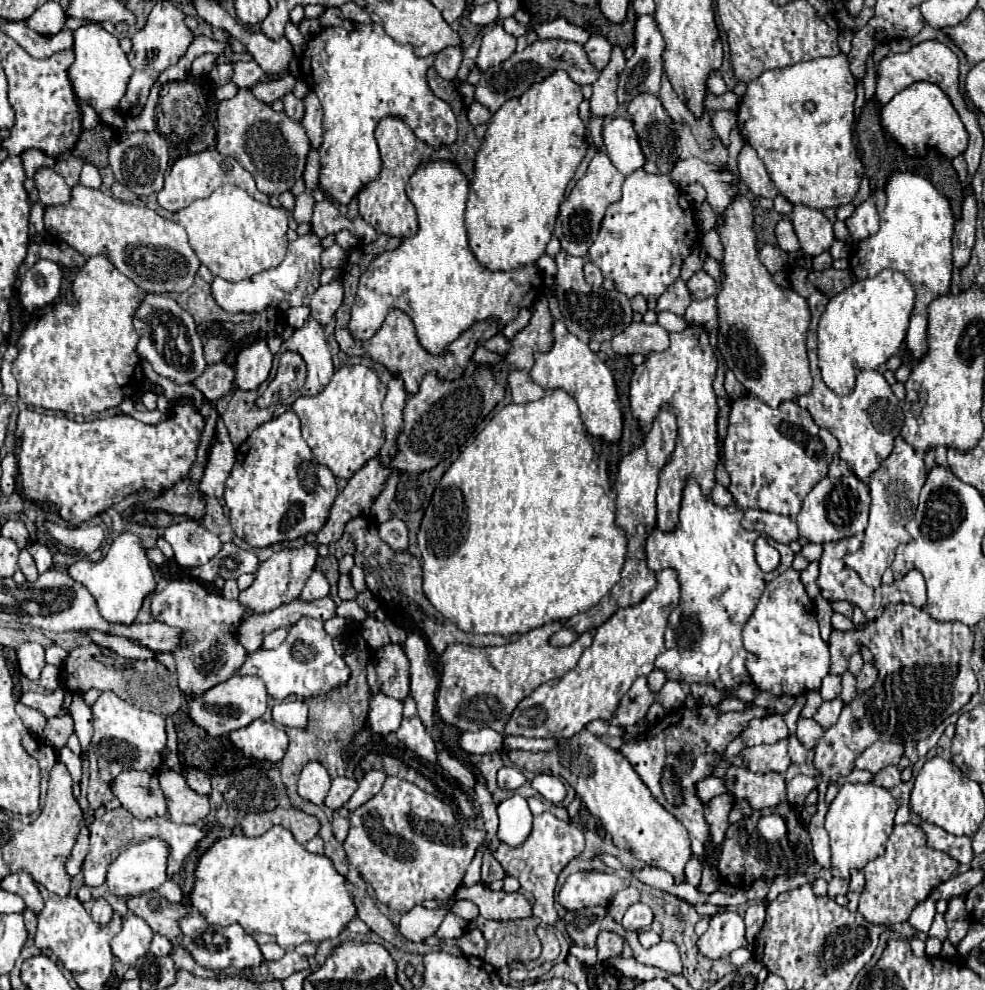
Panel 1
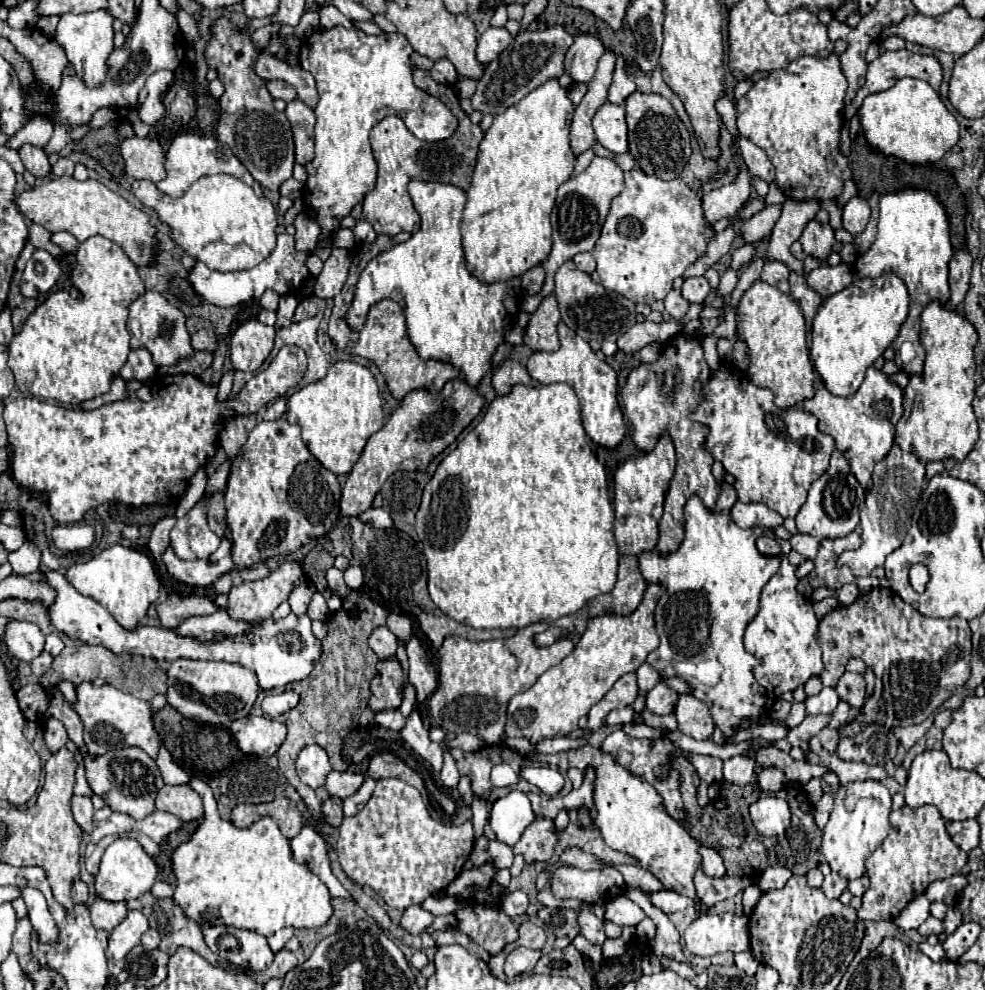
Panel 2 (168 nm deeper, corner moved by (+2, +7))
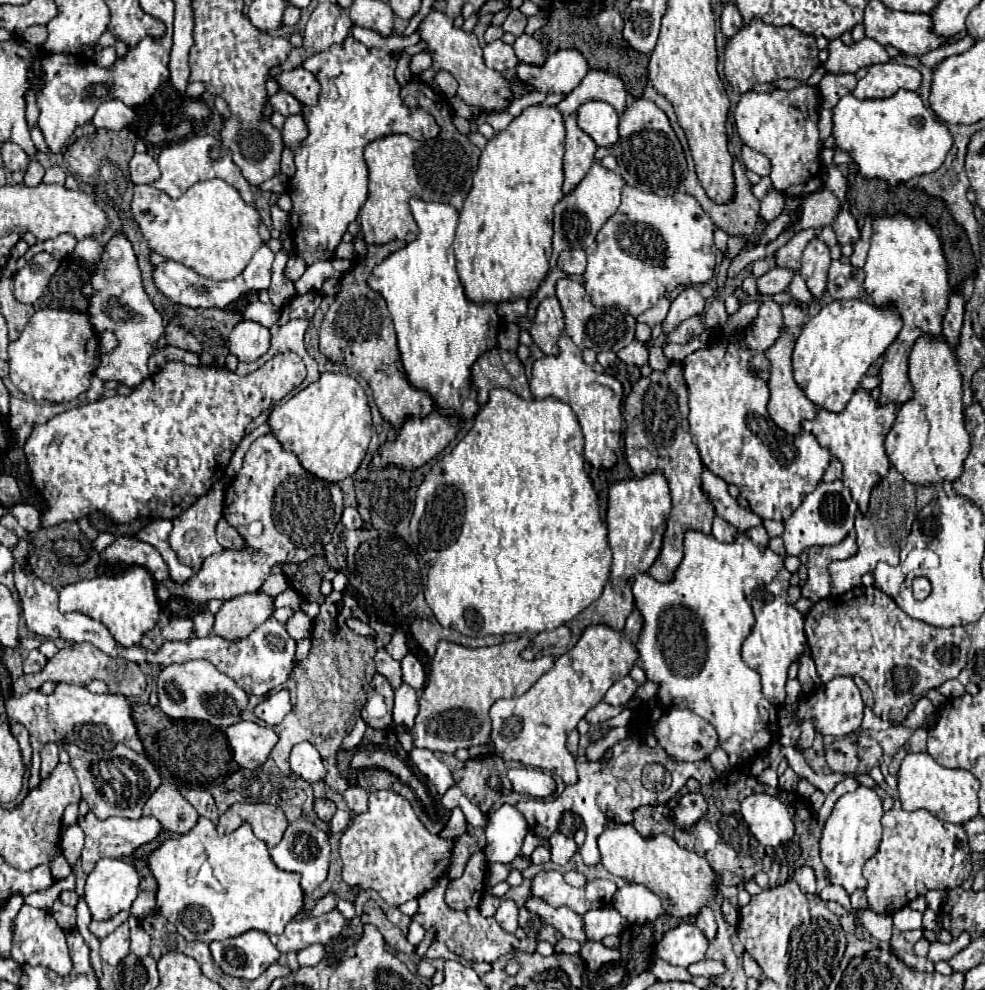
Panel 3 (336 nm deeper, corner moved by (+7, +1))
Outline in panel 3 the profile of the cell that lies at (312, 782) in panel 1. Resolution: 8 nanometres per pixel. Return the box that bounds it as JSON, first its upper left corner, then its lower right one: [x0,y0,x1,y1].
[290,742,326,784]

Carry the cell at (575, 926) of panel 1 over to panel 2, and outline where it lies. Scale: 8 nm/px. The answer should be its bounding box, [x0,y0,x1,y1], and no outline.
[537,908,579,938]

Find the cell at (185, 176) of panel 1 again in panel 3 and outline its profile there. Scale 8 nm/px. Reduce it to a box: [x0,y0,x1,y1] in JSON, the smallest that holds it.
[152,136,252,204]

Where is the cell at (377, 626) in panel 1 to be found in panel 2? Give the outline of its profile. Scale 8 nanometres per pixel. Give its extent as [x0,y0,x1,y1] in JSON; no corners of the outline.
[369,626,397,660]

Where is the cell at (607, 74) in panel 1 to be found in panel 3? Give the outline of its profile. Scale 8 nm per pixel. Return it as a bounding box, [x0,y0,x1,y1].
[564,114,594,194]

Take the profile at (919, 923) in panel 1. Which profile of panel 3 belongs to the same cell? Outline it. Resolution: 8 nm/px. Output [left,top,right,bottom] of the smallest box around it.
[892,908,922,932]

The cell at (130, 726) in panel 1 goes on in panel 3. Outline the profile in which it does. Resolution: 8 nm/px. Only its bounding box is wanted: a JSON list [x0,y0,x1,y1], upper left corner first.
[6,684,144,788]

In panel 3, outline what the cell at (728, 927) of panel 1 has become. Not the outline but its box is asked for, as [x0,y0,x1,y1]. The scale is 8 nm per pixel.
[656,922,708,966]

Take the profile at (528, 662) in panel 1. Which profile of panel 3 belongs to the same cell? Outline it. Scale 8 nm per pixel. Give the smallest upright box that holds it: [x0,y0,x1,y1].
[412,636,554,752]

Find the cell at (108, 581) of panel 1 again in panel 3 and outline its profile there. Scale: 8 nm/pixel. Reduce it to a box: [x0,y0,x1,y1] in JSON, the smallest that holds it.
[60,566,158,648]

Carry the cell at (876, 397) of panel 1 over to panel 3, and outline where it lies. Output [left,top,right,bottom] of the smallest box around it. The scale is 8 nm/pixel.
[804,388,896,514]

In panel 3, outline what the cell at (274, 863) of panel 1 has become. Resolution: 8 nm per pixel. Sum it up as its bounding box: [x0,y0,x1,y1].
[150,818,304,942]

